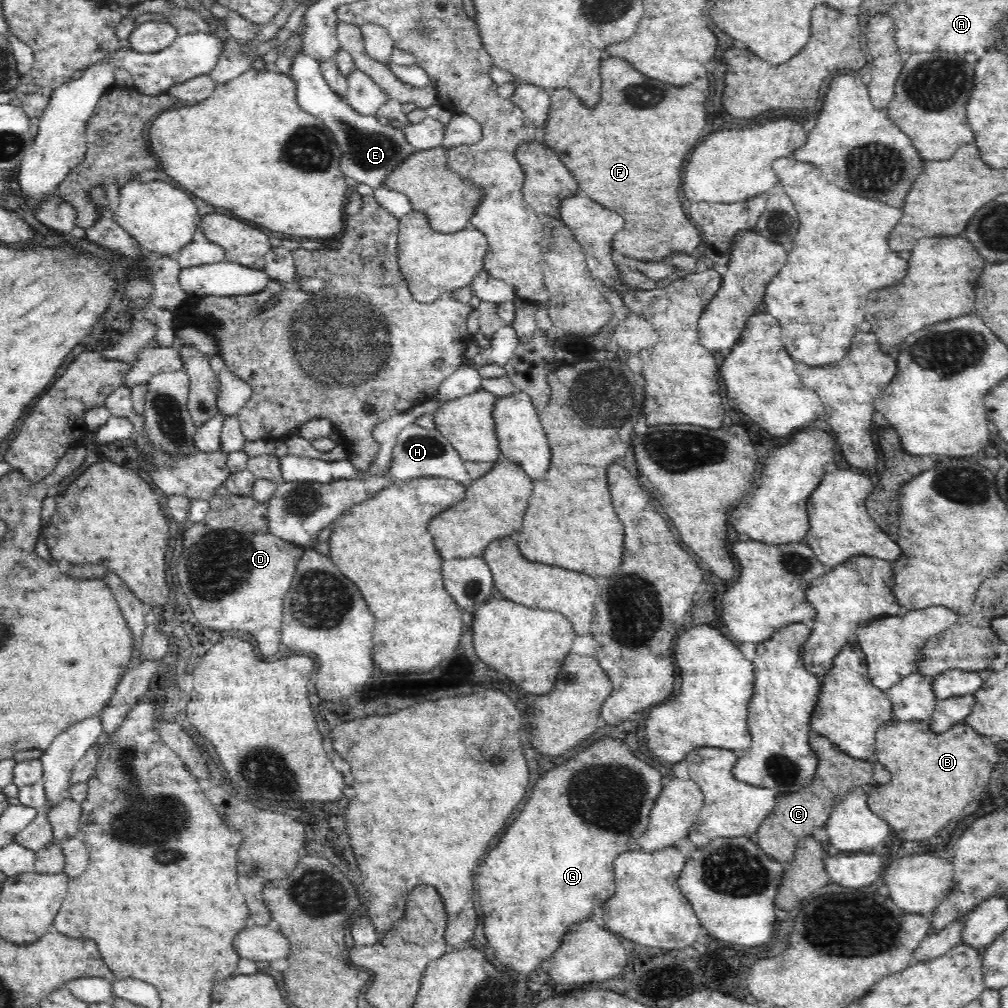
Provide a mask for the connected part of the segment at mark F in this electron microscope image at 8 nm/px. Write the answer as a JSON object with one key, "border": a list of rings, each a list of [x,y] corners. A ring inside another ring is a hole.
{"border":[[[608,58],[600,66],[602,70],[602,92],[596,108],[584,108],[580,97],[569,88],[555,89],[550,95],[549,115],[541,138],[559,159],[570,168],[580,190],[592,200],[620,212],[626,218],[626,228],[613,238],[613,248],[625,258],[644,262],[662,261],[672,252],[699,253],[704,238],[686,212],[678,196],[680,190],[680,168],[688,152],[698,144],[702,130],[706,126],[706,98],[708,98],[708,80],[696,78],[684,88],[664,84],[660,80],[650,80],[644,74],[638,74],[628,62],[620,58]]]}

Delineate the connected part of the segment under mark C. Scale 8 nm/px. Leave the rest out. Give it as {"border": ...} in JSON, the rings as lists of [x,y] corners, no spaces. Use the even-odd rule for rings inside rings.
{"border":[[[814,730],[810,732],[810,741],[812,751],[820,760],[814,780],[805,786],[805,790],[787,795],[778,794],[772,814],[756,831],[756,844],[780,863],[790,864],[794,860],[799,840],[812,835],[816,829],[825,828],[834,807],[844,801],[852,787],[886,784],[890,780],[890,772],[880,762],[874,764],[867,759],[852,758]]]}

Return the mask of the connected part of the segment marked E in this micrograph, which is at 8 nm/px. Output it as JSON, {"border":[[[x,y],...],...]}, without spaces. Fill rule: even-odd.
{"border":[[[305,52],[295,57],[294,66],[288,74],[296,81],[299,105],[312,116],[319,118],[332,131],[341,150],[341,171],[344,178],[348,176],[373,189],[384,187],[388,176],[399,164],[418,151],[408,142],[403,127],[380,124],[376,114],[366,116],[356,112],[345,97],[334,92],[325,81],[318,61]]]}

